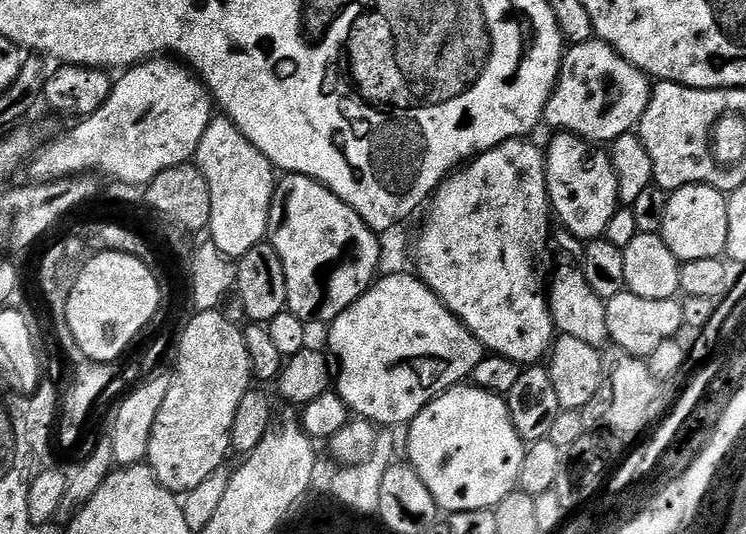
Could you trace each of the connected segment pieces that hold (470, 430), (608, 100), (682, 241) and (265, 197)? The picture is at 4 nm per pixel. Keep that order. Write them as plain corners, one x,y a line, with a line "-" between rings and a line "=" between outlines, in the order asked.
471,382
458,384
443,392
441,396
434,397
412,419
412,423
407,425
406,431
407,463
420,475
422,482
426,482
426,490
430,490
436,500
437,509
445,513
495,509
496,504
506,498
506,494
517,491
526,442
518,434
518,430
514,430
514,422
510,422
510,410
505,397
495,396
493,392
482,390
=
590,39
581,44
572,44
564,53
560,64
560,77
544,111
543,123
556,128
557,133
568,132
589,142
611,142
622,134
633,131
639,125
646,106
650,104
654,84
647,74
638,70
626,58
622,58
605,40
=
691,184
674,190
666,202
666,219
658,233
681,262
698,262
698,258
723,257
726,230
730,228
728,197
708,184
=
227,118
213,119
206,134
202,134
202,142
198,142
194,163
206,178
206,186
210,186
210,222
207,227
212,231
212,242
216,244
221,255
238,258
246,254
246,250
254,250
254,246
265,243
272,195
275,194
278,183
272,163
245,138
242,130
238,130
238,126
234,126
234,122

